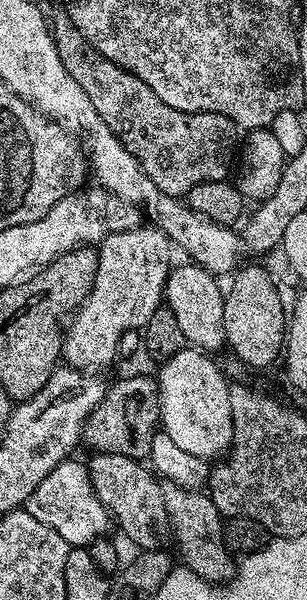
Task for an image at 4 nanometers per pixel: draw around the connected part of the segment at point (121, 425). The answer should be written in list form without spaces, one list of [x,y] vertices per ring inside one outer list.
[[[124,377],[107,386],[104,398],[90,411],[84,424],[83,444],[89,445],[92,453],[117,453],[144,459],[151,451],[151,441],[158,432],[160,416],[160,386],[157,378]]]

